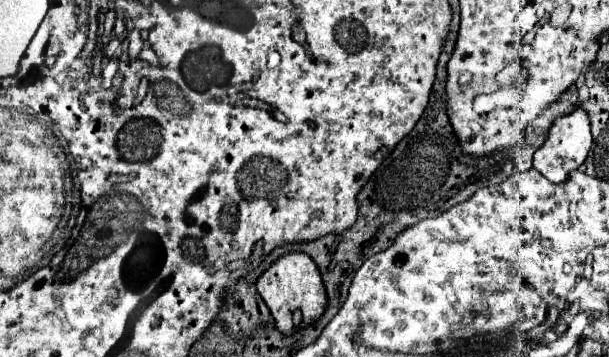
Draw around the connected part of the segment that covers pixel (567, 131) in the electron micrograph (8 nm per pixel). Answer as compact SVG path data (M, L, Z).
M574 109L572 113L564 113L556 117L556 121L552 121L544 145L534 153L534 169L538 169L552 183L562 183L570 171L578 169L584 163L590 147L592 147L590 117L584 109Z

